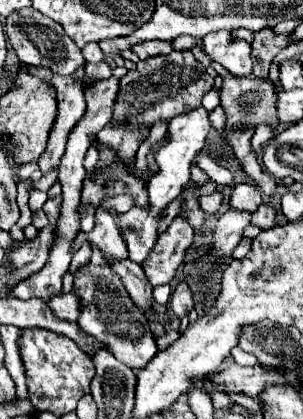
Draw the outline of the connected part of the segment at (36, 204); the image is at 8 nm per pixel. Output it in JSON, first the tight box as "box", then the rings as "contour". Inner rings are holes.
{"box":[28,187,48,213],"contour":[[[32,187],[28,189],[28,207],[30,207],[30,211],[32,211],[32,213],[40,211],[46,199],[48,199],[48,195],[46,195],[44,191],[38,191],[38,189],[32,189]]]}

